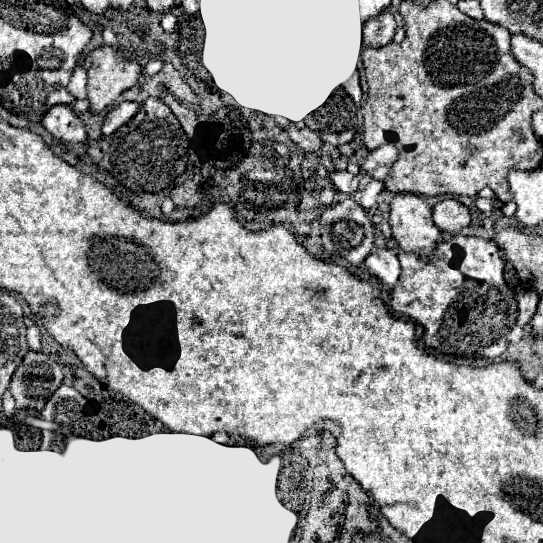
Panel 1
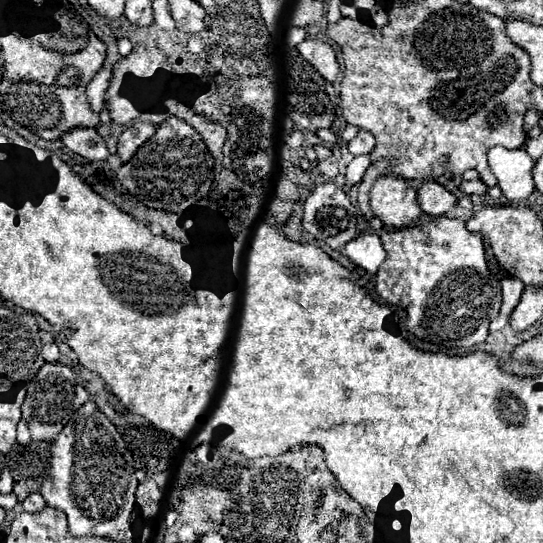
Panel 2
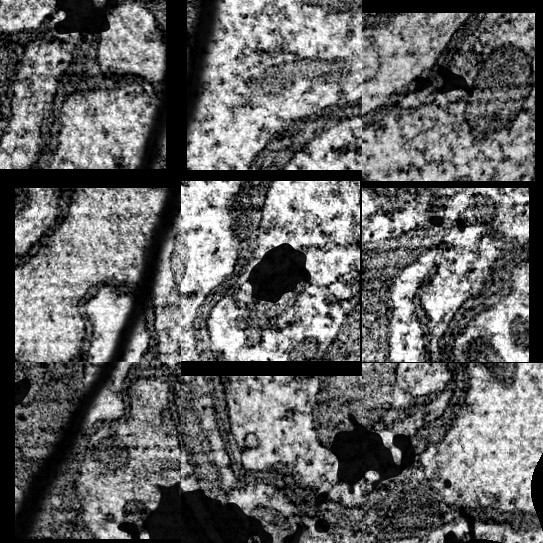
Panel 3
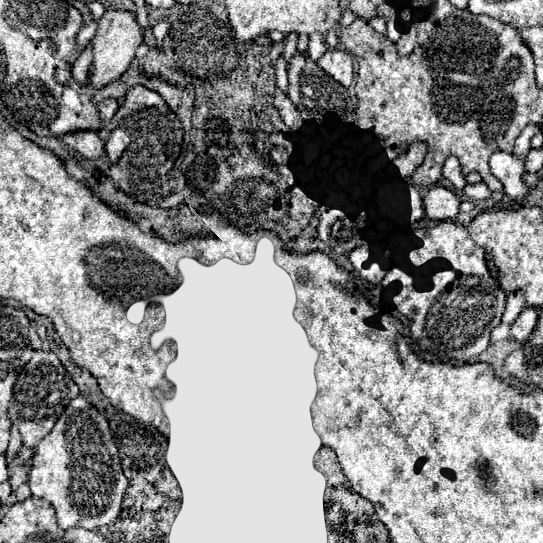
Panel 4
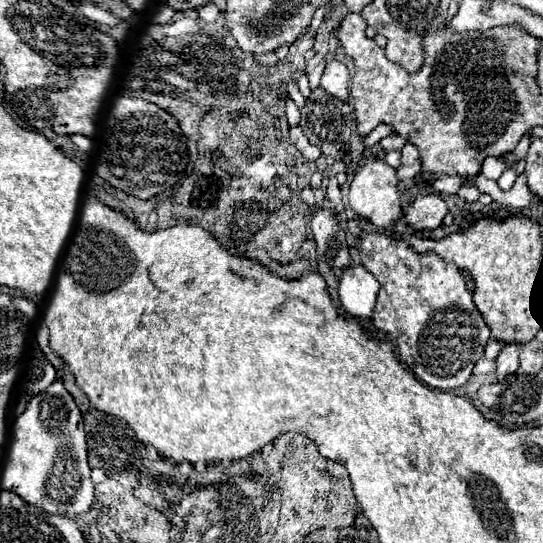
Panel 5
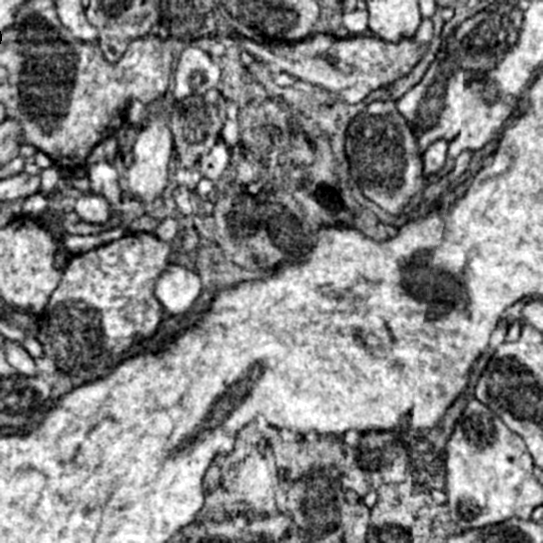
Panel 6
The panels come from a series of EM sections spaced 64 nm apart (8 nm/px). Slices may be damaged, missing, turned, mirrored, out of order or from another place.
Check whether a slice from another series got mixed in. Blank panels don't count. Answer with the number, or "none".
3

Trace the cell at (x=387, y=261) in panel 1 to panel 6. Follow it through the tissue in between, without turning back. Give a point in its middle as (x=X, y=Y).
(x=178, y=290)

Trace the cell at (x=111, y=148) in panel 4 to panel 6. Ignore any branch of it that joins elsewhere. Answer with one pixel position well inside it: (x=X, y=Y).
(x=433, y=158)

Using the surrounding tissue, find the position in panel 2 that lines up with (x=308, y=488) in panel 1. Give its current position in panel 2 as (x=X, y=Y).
(x=303, y=500)

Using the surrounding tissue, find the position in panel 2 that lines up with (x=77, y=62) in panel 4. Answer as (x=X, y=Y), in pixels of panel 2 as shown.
(x=104, y=91)

